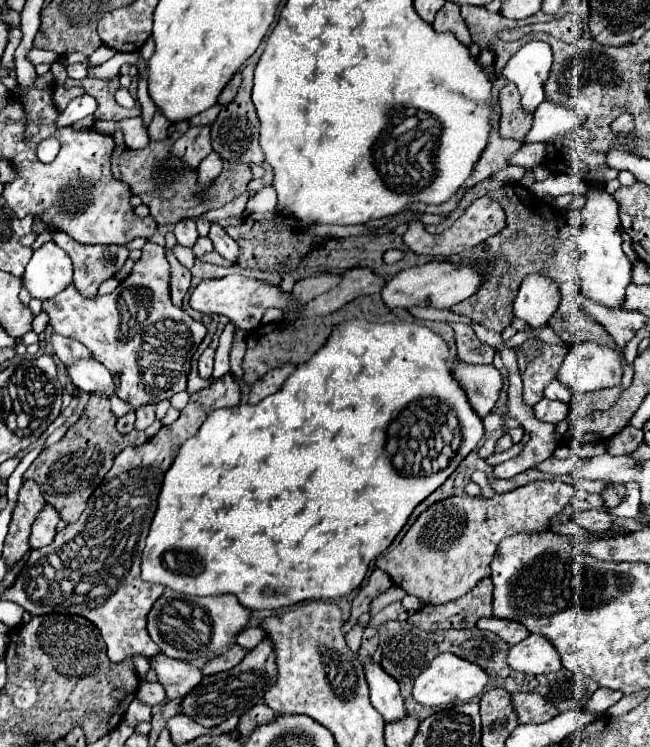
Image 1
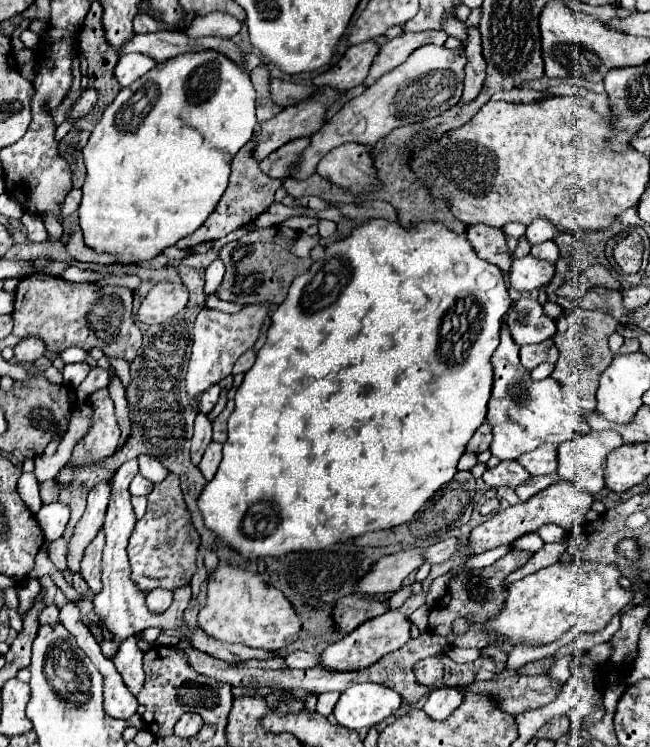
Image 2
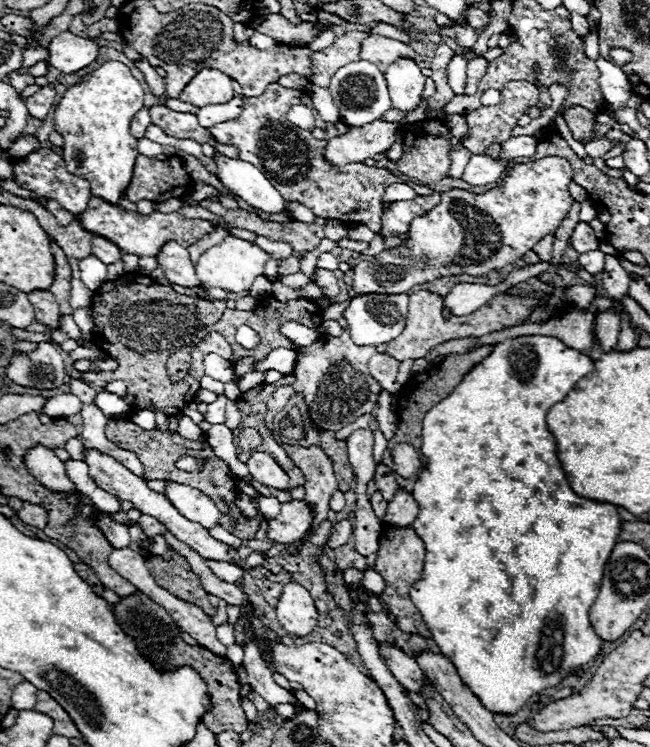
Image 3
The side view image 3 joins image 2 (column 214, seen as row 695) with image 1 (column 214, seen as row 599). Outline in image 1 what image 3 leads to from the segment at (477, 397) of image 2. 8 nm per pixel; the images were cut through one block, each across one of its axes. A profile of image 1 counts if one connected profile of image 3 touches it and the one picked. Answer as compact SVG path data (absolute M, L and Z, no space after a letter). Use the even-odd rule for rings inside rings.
M342 322L332 330L332 338L306 362L300 364L298 370L286 380L286 384L272 396L264 398L258 404L240 404L234 408L218 408L200 426L196 436L186 440L180 446L178 456L174 458L172 466L168 468L162 490L158 496L158 510L152 518L150 532L146 538L146 548L142 552L142 578L146 582L158 582L166 588L186 594L186 596L220 596L220 594L234 594L240 602L244 602L250 610L278 610L286 606L294 606L304 600L328 600L328 598L342 598L352 594L364 580L368 572L368 564L380 556L392 540L398 536L402 526L408 522L412 510L430 494L434 492L444 480L456 470L460 460L466 458L468 452L476 448L480 438L484 436L484 426L478 414L470 408L466 394L462 392L460 384L452 378L450 372L450 348L446 342L434 334L430 328L420 324L404 324L404 322L390 322L390 324L374 324L374 322ZM412 398L438 398L440 402L448 404L456 410L462 444L456 456L450 460L447 468L430 474L430 476L402 476L392 470L392 458L398 452L398 442L402 442L402 426L392 426L398 414L412 402Z

